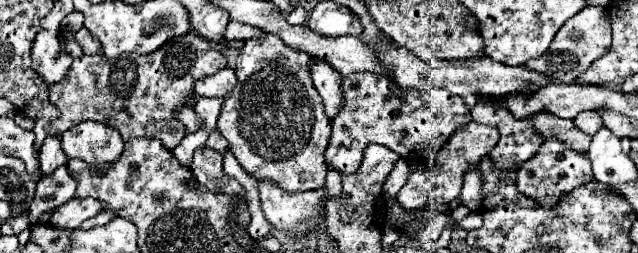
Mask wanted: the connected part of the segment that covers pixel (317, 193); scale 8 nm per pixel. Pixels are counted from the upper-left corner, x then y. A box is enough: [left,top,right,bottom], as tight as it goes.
[260,170,342,234]

